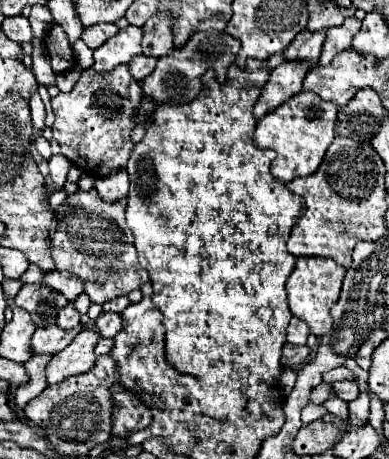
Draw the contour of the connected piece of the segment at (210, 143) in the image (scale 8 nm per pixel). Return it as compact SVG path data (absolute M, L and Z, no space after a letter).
M206 71L202 77L202 91L198 97L190 103L162 103L154 109L154 117L150 125L146 127L144 139L140 141L140 149L136 147L128 159L128 175L130 175L130 193L128 193L128 209L126 209L126 221L128 227L134 233L134 245L138 251L140 265L150 273L150 281L154 287L152 301L154 305L162 311L164 315L164 327L166 327L166 357L174 369L180 373L194 375L198 383L202 385L202 413L220 419L220 421L232 421L242 415L244 409L244 391L258 383L264 381L272 385L274 381L280 379L280 351L282 345L286 343L286 327L292 319L292 313L288 309L288 297L284 291L284 283L290 277L296 257L288 253L286 241L290 235L292 225L300 217L300 211L304 207L302 197L290 193L290 189L272 177L270 167L272 159L276 158L276 152L272 149L258 149L252 141L254 129L256 129L256 119L252 115L254 103L260 97L260 89L254 85L240 85L234 79L228 79L226 83L218 83L214 71Z

